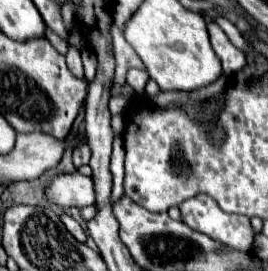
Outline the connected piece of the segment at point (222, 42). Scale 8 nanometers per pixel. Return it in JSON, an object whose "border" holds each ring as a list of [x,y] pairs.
{"border":[[[211,21],[207,25],[209,29],[209,35],[211,35],[211,45],[213,45],[213,51],[217,53],[217,57],[221,59],[221,67],[223,67],[223,73],[225,75],[231,75],[235,71],[239,71],[243,65],[245,65],[245,55],[227,39],[227,35],[223,33],[223,29]]]}

